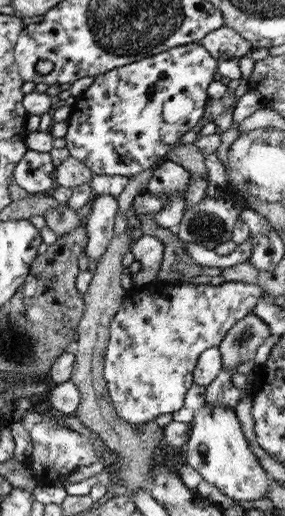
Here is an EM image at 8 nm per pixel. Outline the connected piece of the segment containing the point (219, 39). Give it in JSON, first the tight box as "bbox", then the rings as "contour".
{"bbox":[201,26,253,62],"contour":[[[229,26],[219,27],[202,39],[201,45],[218,62],[240,59],[253,50],[252,45],[239,32]]]}

